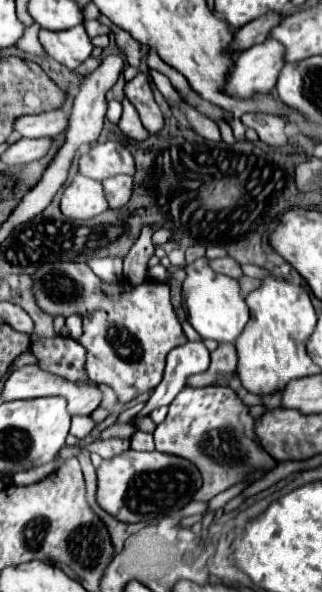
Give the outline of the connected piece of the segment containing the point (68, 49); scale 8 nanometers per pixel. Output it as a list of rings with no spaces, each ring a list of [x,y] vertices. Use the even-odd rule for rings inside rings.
[[[82,24],[60,32],[50,32],[40,28],[38,38],[48,56],[52,56],[56,62],[60,62],[70,70],[80,66],[92,54],[90,36],[86,34]]]

